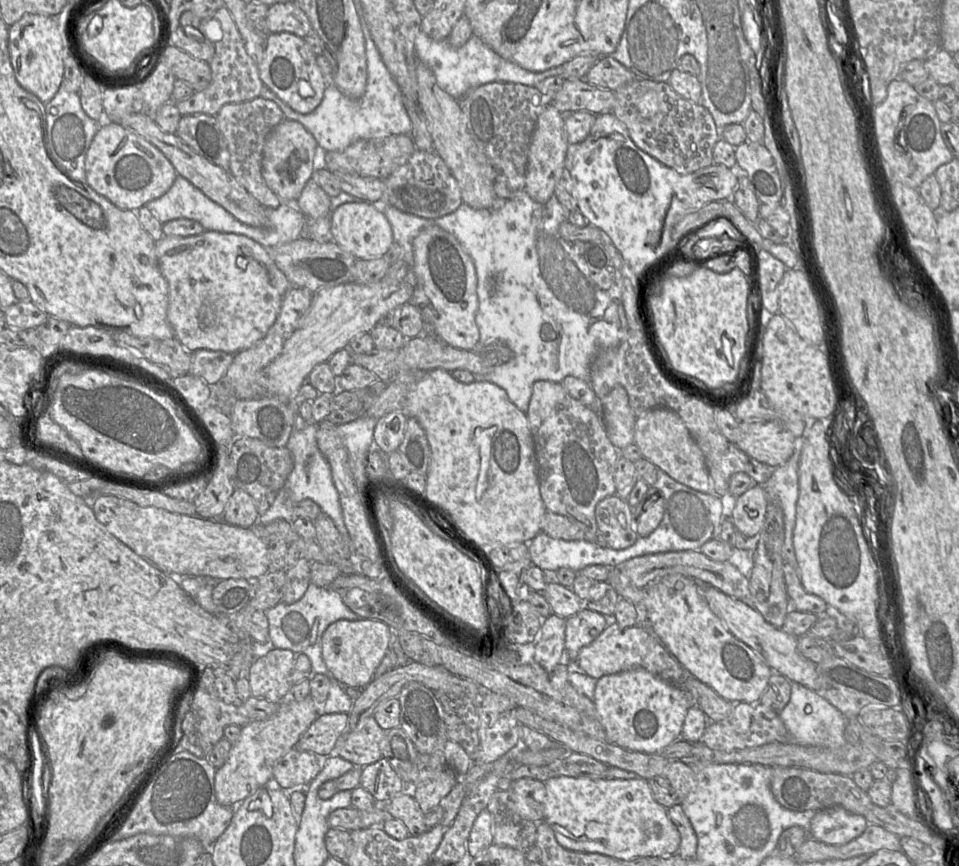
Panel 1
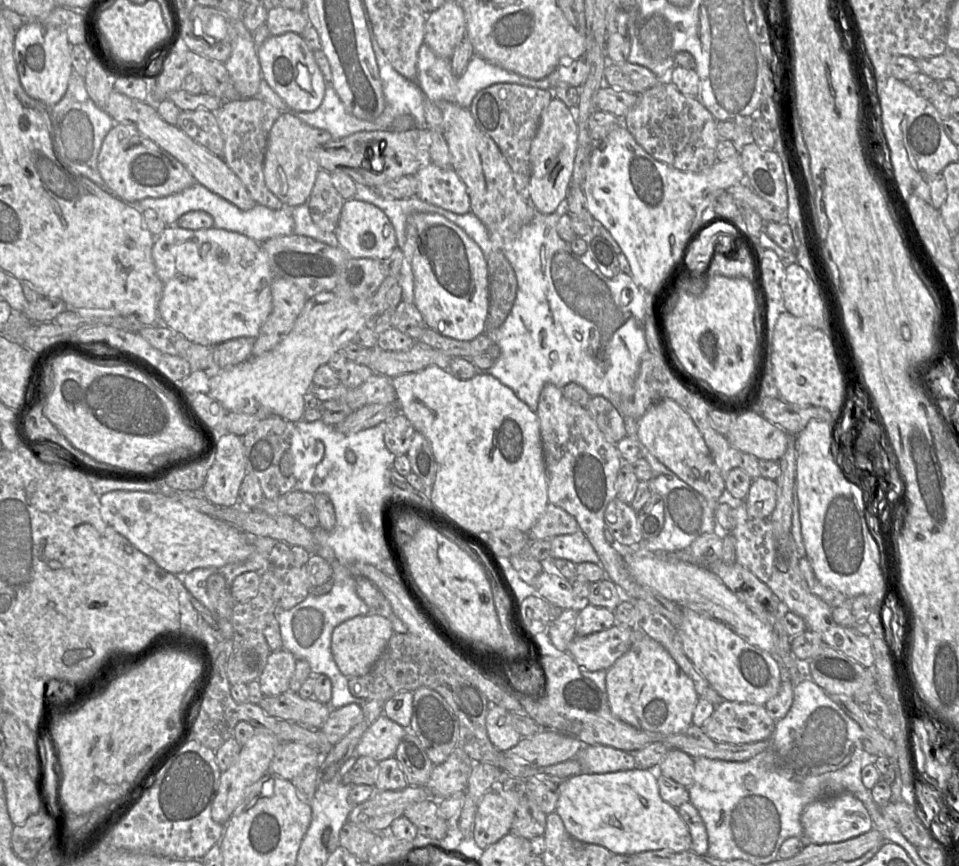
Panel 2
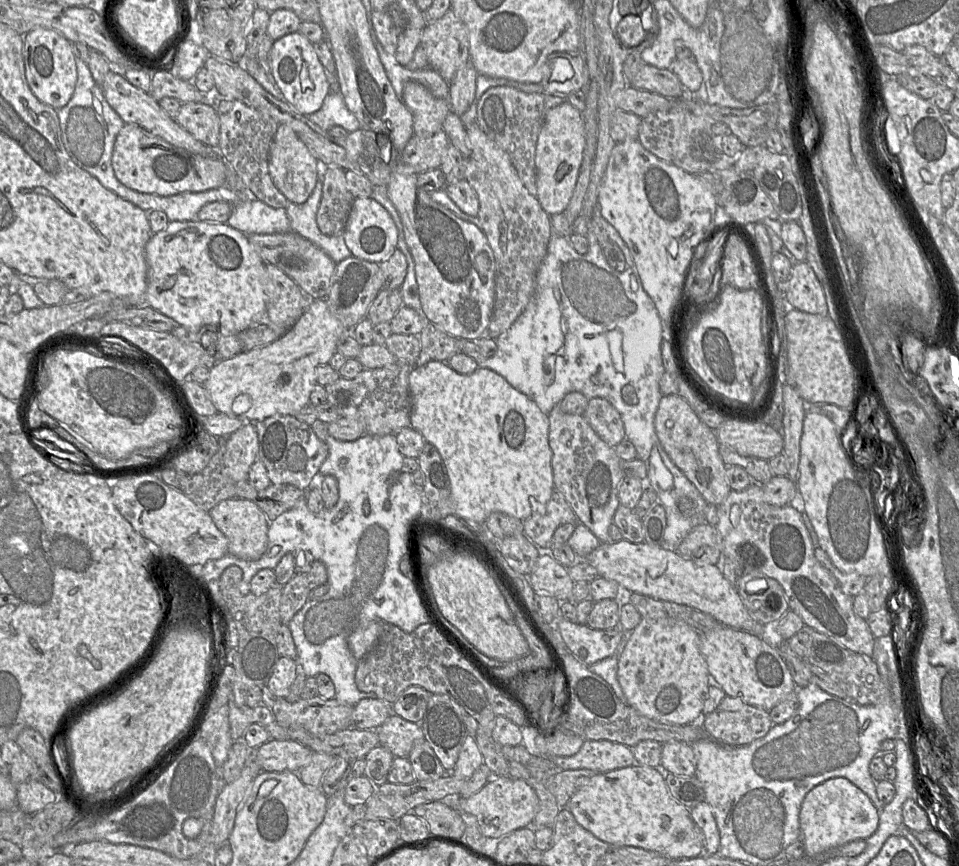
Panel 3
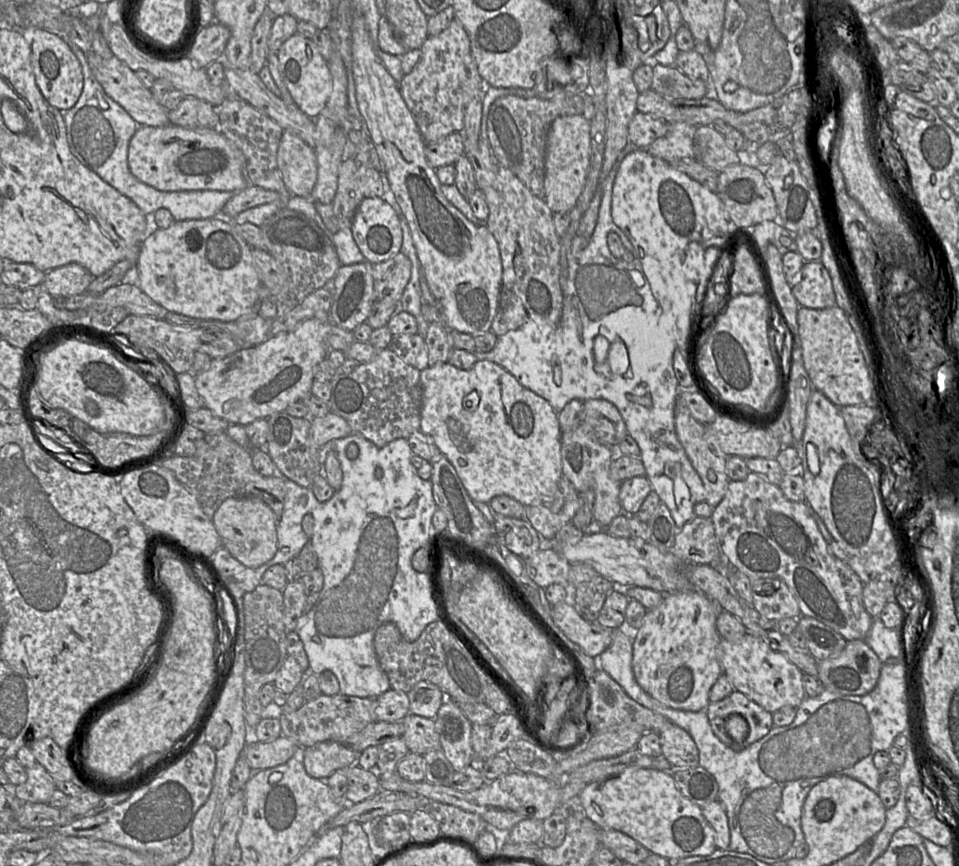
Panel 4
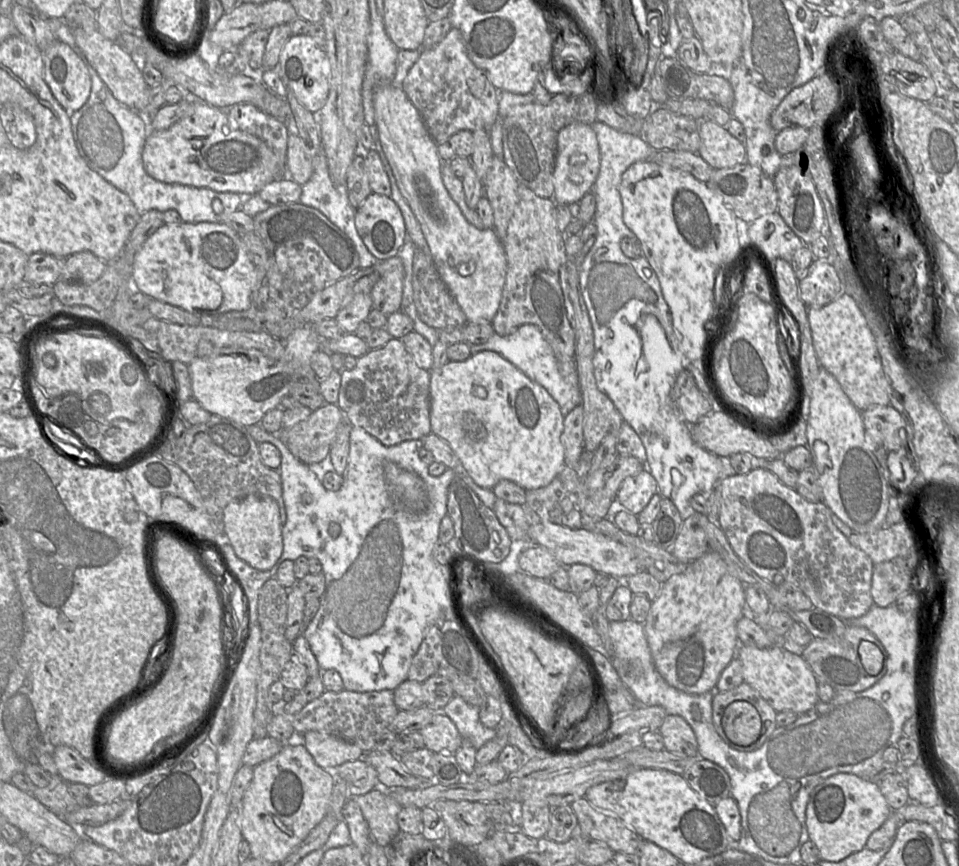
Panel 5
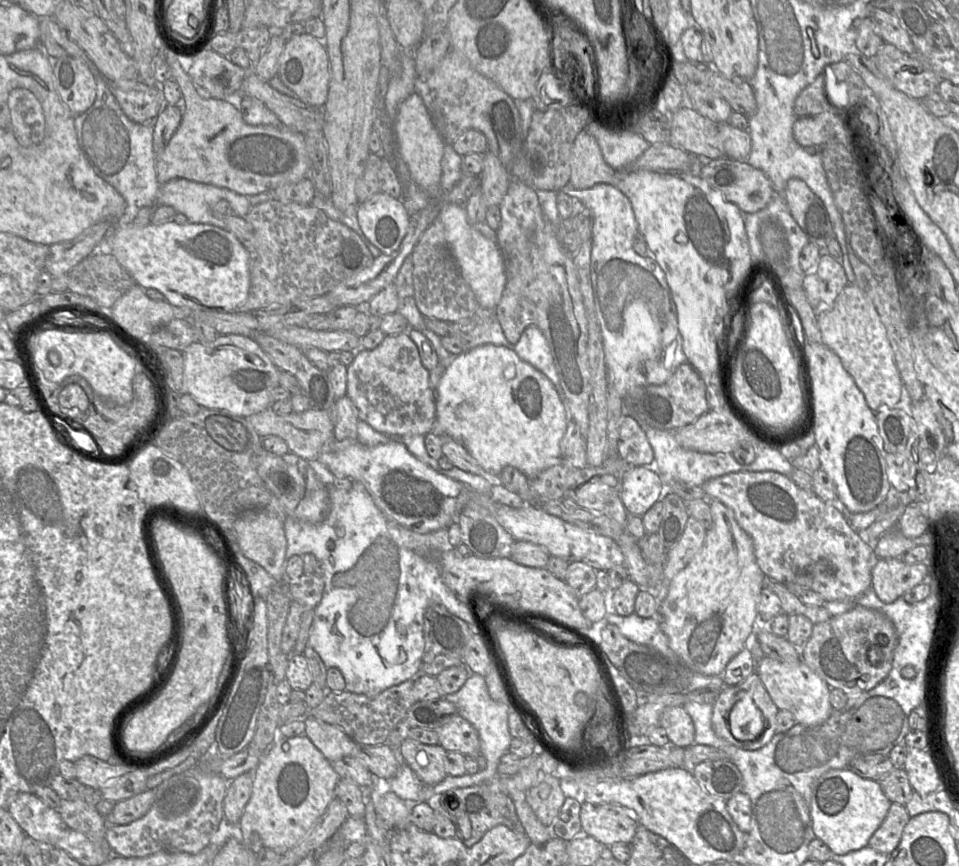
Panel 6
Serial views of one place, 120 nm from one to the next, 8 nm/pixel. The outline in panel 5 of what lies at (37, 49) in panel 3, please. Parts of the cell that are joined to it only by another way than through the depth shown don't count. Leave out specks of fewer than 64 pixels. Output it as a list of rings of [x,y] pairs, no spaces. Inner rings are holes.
[[[56,40],[42,50],[44,80],[53,96],[69,113],[80,109],[91,92],[90,74],[68,44]]]

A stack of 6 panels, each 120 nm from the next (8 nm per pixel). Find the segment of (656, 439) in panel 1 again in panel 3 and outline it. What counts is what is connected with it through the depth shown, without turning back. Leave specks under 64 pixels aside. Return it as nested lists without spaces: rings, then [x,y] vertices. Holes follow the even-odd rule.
[[[669,394],[660,399],[654,427],[662,448],[678,469],[697,488],[709,505],[719,506],[731,491],[726,479],[726,465],[719,453],[715,430],[701,421],[682,397]]]

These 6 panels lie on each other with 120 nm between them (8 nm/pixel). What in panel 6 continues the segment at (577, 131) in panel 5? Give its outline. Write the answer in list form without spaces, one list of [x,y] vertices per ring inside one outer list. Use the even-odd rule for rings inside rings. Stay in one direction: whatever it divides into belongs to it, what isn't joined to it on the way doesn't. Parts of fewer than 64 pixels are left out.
[[[581,131],[574,140],[570,165],[568,184],[579,190],[599,183],[611,185],[616,171],[604,161],[597,140],[585,131]]]

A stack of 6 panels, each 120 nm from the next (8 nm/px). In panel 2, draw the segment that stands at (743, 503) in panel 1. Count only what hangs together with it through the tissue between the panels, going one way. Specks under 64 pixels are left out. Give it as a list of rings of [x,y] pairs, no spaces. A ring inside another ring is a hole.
[[[762,476],[753,479],[744,504],[749,516],[769,518],[776,506],[777,485],[775,480]]]

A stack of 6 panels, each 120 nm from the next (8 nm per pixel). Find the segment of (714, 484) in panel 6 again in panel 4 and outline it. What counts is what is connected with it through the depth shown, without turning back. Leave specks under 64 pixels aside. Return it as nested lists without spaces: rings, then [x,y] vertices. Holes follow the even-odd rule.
[[[750,472],[745,480],[729,481],[725,496],[710,518],[720,551],[734,569],[750,580],[782,579],[796,599],[801,616],[822,622],[847,641],[864,640],[873,619],[863,604],[864,584],[829,551],[814,514],[807,502],[788,500],[778,485]]]

